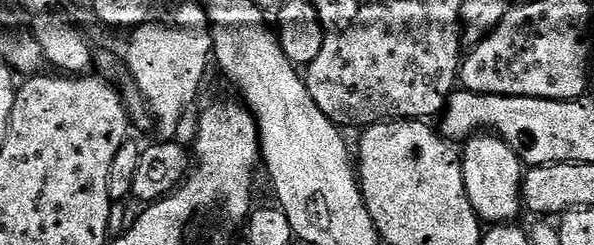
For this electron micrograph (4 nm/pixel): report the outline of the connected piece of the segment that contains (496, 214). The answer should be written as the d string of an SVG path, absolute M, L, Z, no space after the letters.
M495 133L476 134L466 140L465 146L461 151L465 189L480 220L491 225L507 225L518 220L515 218L523 207L521 188L525 174L525 164L518 153Z

